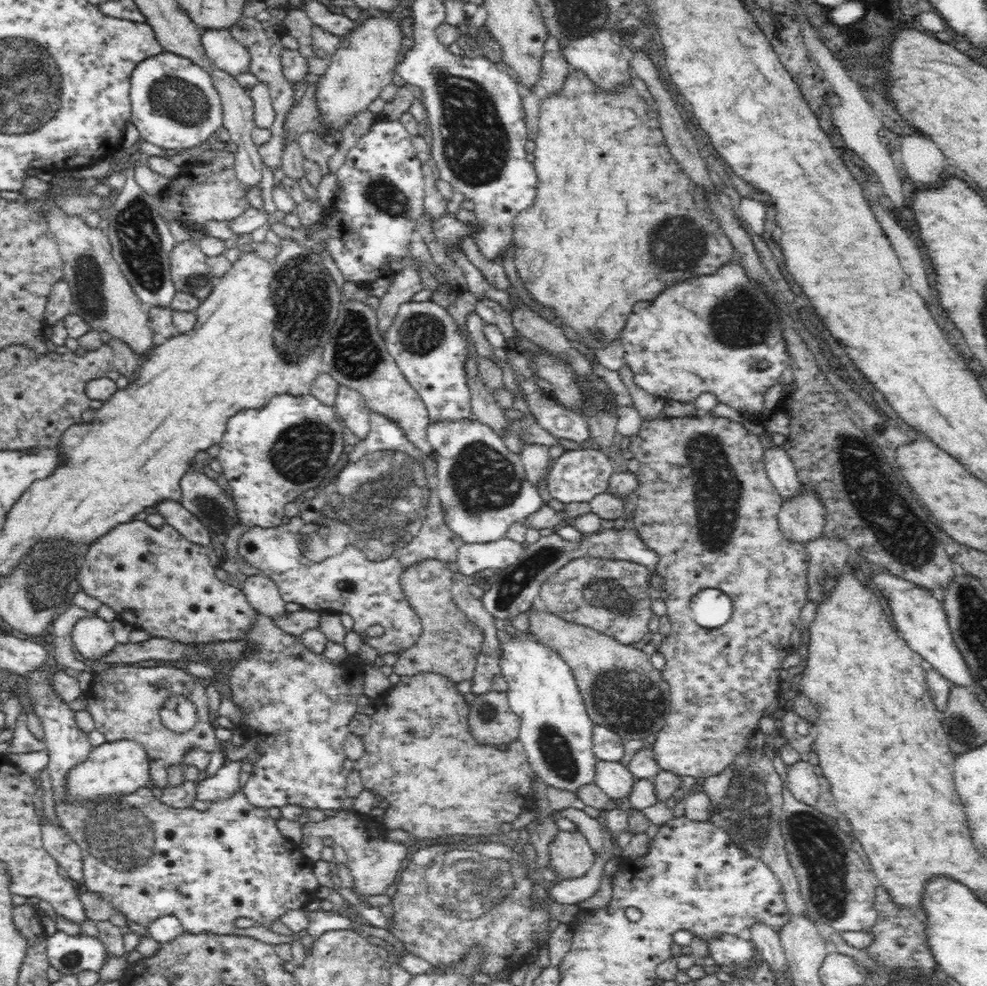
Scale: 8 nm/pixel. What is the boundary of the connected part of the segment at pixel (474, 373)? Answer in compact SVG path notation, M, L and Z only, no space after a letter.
M472 359L465 362L467 381L471 392L471 414L476 421L488 425L498 436L507 429L507 420L503 409L494 399L494 395L484 387L478 374L479 365Z

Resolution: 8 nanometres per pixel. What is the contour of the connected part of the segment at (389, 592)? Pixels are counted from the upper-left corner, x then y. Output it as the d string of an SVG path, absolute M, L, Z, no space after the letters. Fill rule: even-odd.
M372 410L370 430L366 435L351 448L349 462L337 473L333 485L328 484L318 489L320 496L317 494L316 498L306 499L306 502L299 504L300 516L287 520L290 536L279 535L277 526L249 527L239 539L238 555L245 563L272 579L286 603L297 602L304 609L323 613L350 614L354 622L352 630L356 633L362 633L372 626L382 626L384 633L367 637L370 647L374 647L378 656L382 657L388 653L400 654L411 649L423 630L422 620L408 604L403 588L399 586L402 572L412 567L412 564L420 563L420 560L454 562L463 542L444 520L437 486L434 484L437 464L433 464L433 460L412 444L393 420Z

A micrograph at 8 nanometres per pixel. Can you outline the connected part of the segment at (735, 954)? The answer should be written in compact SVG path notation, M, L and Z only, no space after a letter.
M728 934L717 935L715 940L710 940L706 945L708 945L708 955L717 964L726 966L752 960L756 954L756 945L752 941Z

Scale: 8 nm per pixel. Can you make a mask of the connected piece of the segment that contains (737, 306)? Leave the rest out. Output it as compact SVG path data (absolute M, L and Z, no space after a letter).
M731 259L730 262L724 264L724 267L716 271L716 276L714 274L712 276L698 276L696 282L688 280L688 284L672 284L672 288L668 288L668 292L664 292L664 296L660 296L660 300L656 300L656 302L648 300L648 304L636 304L636 308L632 310L632 316L628 318L628 324L624 326L624 336L620 336L625 350L624 361L633 372L633 381L642 390L654 396L680 400L680 402L694 402L702 392L712 392L714 396L718 396L720 402L726 402L728 406L742 410L742 414L750 414L750 418L758 419L760 412L762 412L762 406L764 406L764 392L788 373L792 360L785 343L780 316L778 316L780 314L779 304L777 304L777 300L770 300L773 296L764 292L762 288L761 282L757 282L757 280L750 282L744 267Z

